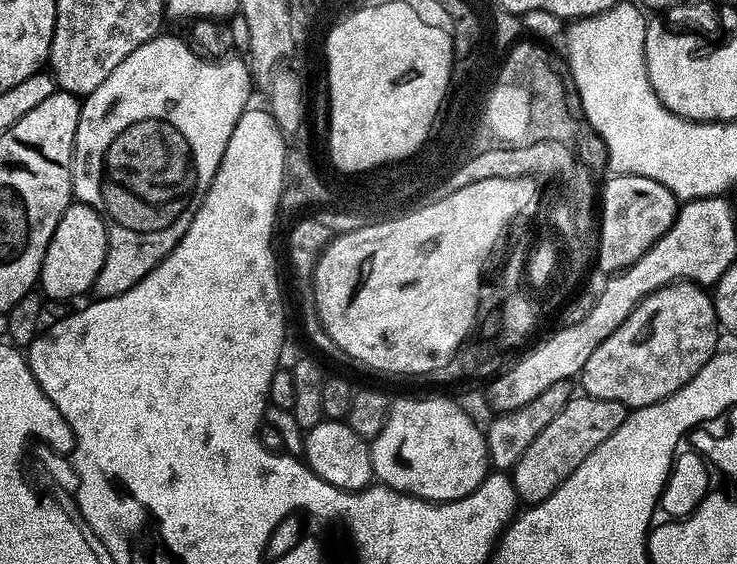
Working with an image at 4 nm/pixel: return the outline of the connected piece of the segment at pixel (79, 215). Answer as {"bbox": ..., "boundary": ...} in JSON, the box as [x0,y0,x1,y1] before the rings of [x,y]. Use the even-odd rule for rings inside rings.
{"bbox":[39,202,108,300],"boundary":[[[73,202],[62,214],[54,234],[50,238],[50,246],[44,255],[40,267],[39,287],[49,300],[72,300],[83,292],[93,291],[98,274],[106,262],[108,253],[108,231],[104,220],[89,204]]]}

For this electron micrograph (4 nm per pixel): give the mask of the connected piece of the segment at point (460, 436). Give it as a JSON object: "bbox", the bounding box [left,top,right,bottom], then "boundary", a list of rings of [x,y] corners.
{"bbox":[370,396,490,502],"boundary":[[[412,396],[406,397],[405,400],[393,399],[388,409],[385,424],[382,426],[381,432],[371,441],[370,447],[372,450],[372,474],[383,487],[392,488],[396,492],[406,492],[409,496],[418,496],[421,500],[429,502],[443,502],[445,500],[466,498],[471,492],[478,490],[478,486],[483,482],[484,477],[487,476],[490,471],[488,462],[488,441],[485,433],[482,431],[481,425],[468,417],[455,399],[447,400],[444,396],[424,396],[421,400],[415,400]]]}

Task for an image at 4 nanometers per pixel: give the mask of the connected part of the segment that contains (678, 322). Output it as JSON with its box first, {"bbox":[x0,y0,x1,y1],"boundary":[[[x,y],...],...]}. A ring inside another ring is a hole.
{"bbox":[578,282,718,410],"boundary":[[[681,282],[659,288],[640,301],[622,326],[618,326],[618,330],[614,330],[614,334],[610,334],[610,338],[606,338],[606,342],[602,342],[594,354],[590,354],[578,377],[578,383],[584,387],[583,395],[590,399],[622,403],[628,410],[635,410],[662,402],[689,384],[694,374],[698,374],[698,370],[702,370],[702,366],[706,366],[708,359],[718,351],[716,306],[713,297],[704,292],[707,291],[699,284]]]}

